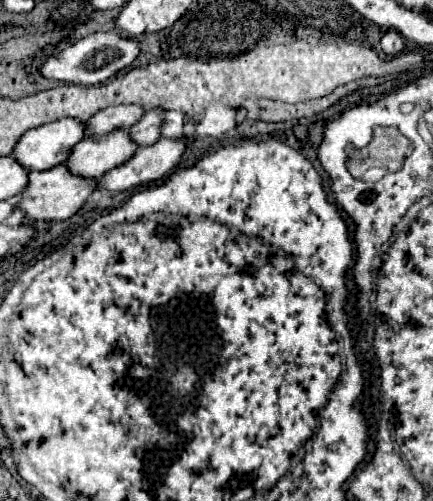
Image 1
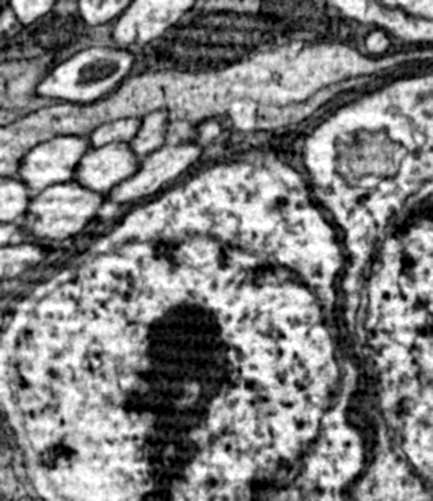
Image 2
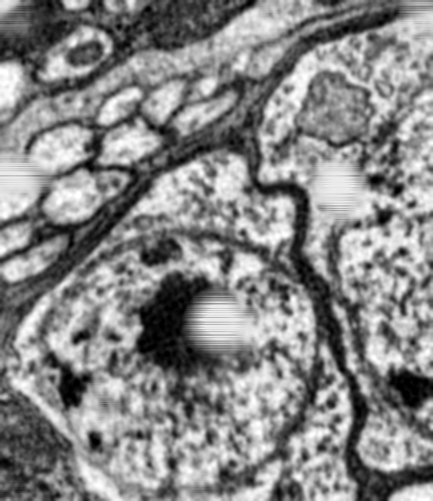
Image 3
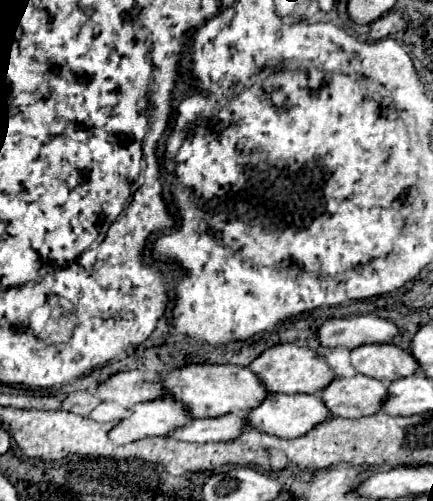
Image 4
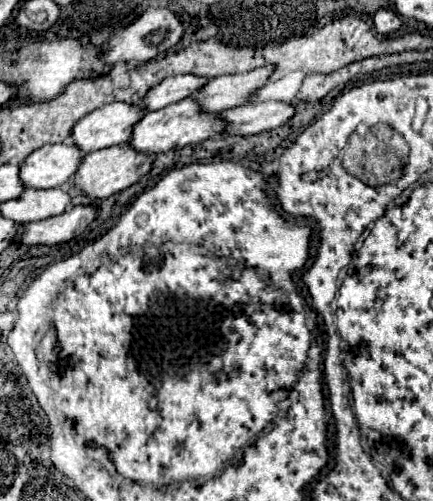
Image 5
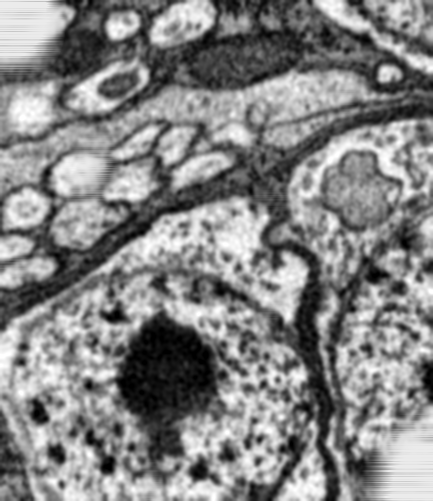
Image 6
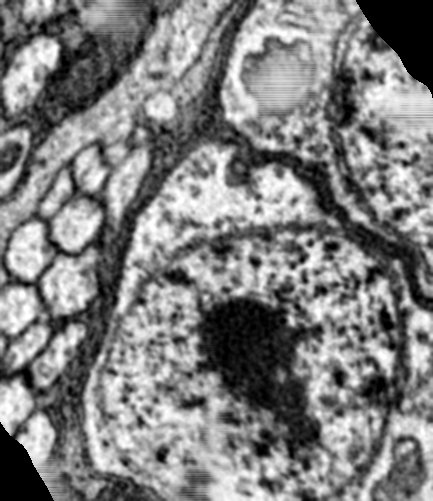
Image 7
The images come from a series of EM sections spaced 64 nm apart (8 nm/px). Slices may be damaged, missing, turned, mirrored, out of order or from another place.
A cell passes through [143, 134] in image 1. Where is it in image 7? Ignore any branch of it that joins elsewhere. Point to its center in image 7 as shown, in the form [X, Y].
[92, 173]

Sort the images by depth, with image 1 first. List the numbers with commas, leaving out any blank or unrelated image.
1, 2, 7, 6, 3, 5, 4

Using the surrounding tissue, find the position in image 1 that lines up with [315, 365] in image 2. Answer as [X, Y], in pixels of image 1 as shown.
[312, 358]

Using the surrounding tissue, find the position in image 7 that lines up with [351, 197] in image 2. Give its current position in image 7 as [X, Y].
[291, 121]

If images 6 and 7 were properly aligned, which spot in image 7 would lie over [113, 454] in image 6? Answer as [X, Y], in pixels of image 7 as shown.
[258, 442]

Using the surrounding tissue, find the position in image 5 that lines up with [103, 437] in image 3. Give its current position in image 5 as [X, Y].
[76, 421]

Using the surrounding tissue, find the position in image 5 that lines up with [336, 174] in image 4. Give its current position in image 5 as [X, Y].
[132, 372]

